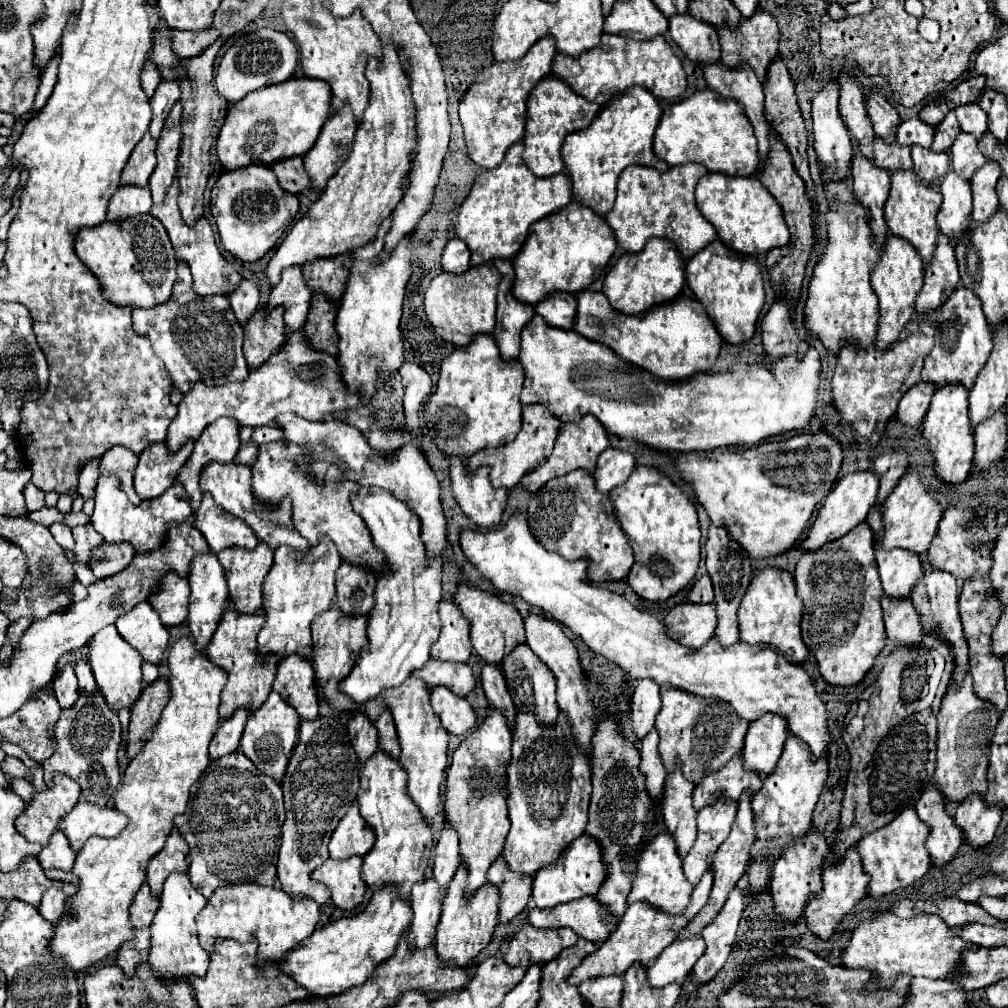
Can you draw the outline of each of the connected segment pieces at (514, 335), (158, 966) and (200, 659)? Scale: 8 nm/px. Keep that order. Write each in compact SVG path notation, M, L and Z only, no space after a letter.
M494 260L494 266L502 274L500 292L498 292L498 312L496 312L496 328L494 340L500 348L502 360L516 360L520 348L520 332L526 322L534 316L534 306L522 304L512 296L514 268L508 260Z
M174 872L168 876L164 882L164 892L160 898L160 908L154 916L154 924L150 928L152 932L152 950L148 964L152 966L154 978L168 982L168 980L180 980L180 978L190 978L190 976L204 976L208 970L210 956L204 952L204 948L198 942L196 934L196 914L206 906L204 896L192 888L188 876L178 876Z
M184 636L170 648L172 698L162 712L154 736L130 760L114 796L116 808L130 818L128 826L114 838L88 838L84 850L78 852L74 874L80 878L80 886L68 904L72 918L64 918L54 928L56 936L50 944L50 952L62 956L74 970L92 966L116 952L124 942L134 940L128 908L144 884L150 858L162 850L174 828L174 816L186 812L190 786L210 762L208 744L218 728L218 706L226 672L196 652L190 642L190 636Z

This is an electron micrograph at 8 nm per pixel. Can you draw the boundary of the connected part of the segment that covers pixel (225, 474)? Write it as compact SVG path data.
M234 462L232 464L210 464L202 472L202 490L210 492L212 498L216 500L216 504L222 506L226 512L230 512L230 514L238 516L240 520L244 520L252 528L254 536L258 540L266 542L272 550L286 544L294 552L302 552L302 554L310 552L308 548L312 548L312 546L308 544L306 538L302 538L296 532L296 528L292 524L292 502L284 498L278 504L262 504L252 492L252 470L248 466L234 464Z

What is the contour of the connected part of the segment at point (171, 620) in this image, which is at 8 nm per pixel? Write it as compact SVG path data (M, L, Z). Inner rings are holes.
M168 574L160 588L150 596L152 608L158 612L164 626L180 626L186 622L188 616L188 596L190 586L186 578L180 578L176 574Z

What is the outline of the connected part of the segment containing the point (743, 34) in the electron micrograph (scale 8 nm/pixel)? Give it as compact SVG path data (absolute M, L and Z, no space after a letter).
M756 10L754 16L748 20L742 20L736 30L718 28L718 36L720 36L720 44L722 44L722 60L720 62L728 68L740 68L742 64L748 64L754 70L754 74L758 76L758 80L764 84L768 66L772 64L772 60L778 58L780 32L778 32L776 20L772 20L772 16L768 16L764 10Z

